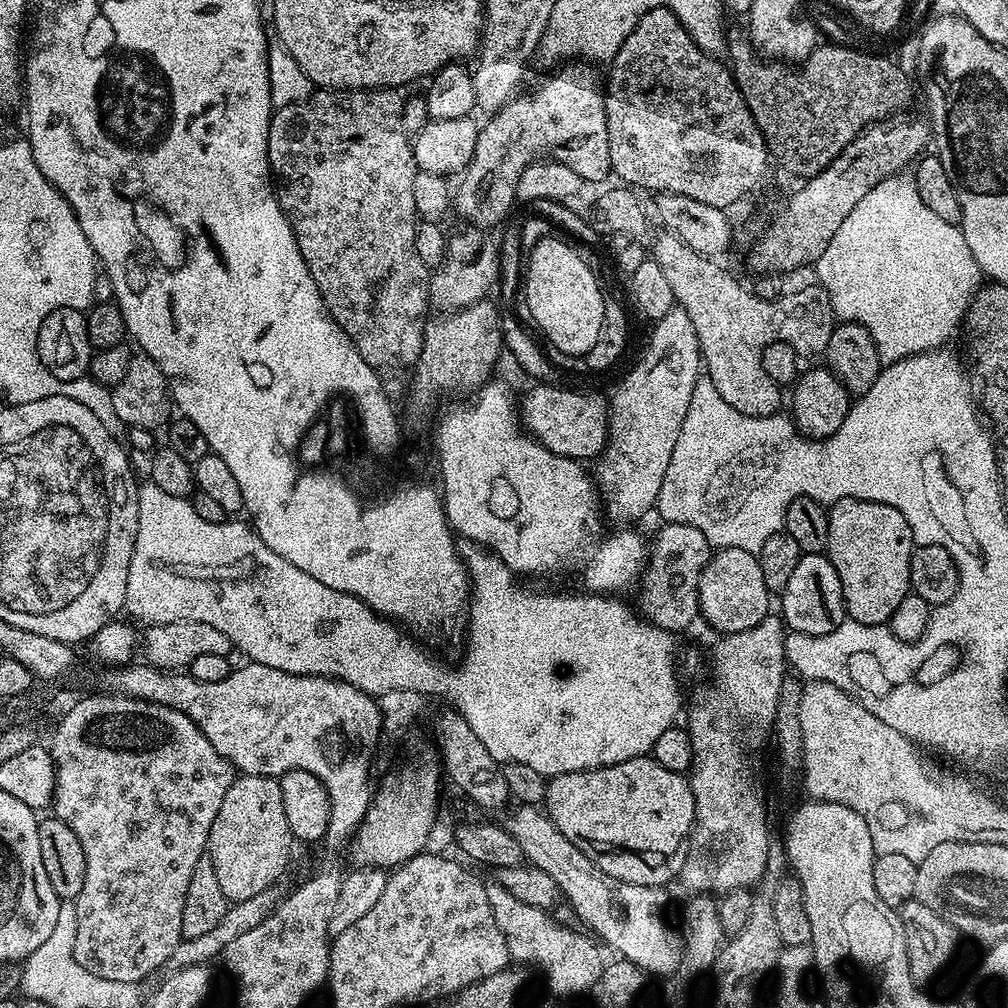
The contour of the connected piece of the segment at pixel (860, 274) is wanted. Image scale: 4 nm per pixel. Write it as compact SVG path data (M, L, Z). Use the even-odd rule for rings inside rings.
M912 174L891 176L878 182L878 186L850 210L842 226L838 226L834 238L830 238L830 246L826 246L822 258L816 260L814 271L820 279L817 280L819 287L824 288L830 298L832 311L841 321L857 320L870 330L870 338L874 338L884 364L945 347L956 327L959 324L961 327L967 317L976 289L982 284L982 273L978 262L974 262L970 246L966 246L964 229L959 224L945 222L927 208L918 195L916 177Z

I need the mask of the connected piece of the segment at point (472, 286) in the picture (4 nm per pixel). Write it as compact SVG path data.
M464 226L461 232L448 236L448 245L444 251L444 261L431 273L428 281L428 298L431 307L436 310L455 310L465 308L474 302L485 299L488 291L497 283L501 275L498 244L488 237L487 231L475 226Z

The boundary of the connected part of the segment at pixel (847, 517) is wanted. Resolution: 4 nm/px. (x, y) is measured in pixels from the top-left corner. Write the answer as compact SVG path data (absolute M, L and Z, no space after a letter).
M842 498L828 508L828 560L838 570L847 619L887 625L910 593L914 541L910 522L894 506L862 498Z

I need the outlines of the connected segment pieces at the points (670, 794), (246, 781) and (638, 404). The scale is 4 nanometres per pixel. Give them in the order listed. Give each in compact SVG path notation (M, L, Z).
M651 755L630 758L605 768L591 768L570 774L558 774L547 781L542 801L548 817L606 874L634 886L664 888L679 877L688 857L692 827L696 825L696 803L687 775L658 766Z
M237 775L232 781L230 790L226 790L226 798L222 798L222 806L218 814L214 814L214 826L210 826L206 854L214 862L214 874L218 874L218 883L222 886L222 894L230 902L254 898L254 894L262 894L262 890L273 887L276 879L288 868L288 859L292 856L294 837L290 825L286 822L286 809L282 807L282 786L274 776Z
M677 306L651 328L652 337L640 361L621 378L616 393L610 396L608 441L594 464L594 483L600 489L603 507L611 519L620 520L616 522L640 520L655 509L666 466L670 466L682 421L690 410L690 398L694 398L694 386L702 379L698 334L694 334L690 314Z

